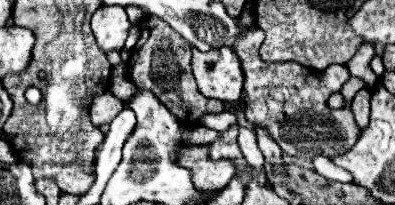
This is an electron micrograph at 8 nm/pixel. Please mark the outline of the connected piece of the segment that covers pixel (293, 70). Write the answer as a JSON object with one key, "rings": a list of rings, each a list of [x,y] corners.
{"rings":[[[260,28],[250,30],[244,38],[234,42],[234,52],[244,66],[244,102],[246,118],[254,126],[264,126],[280,144],[282,152],[292,156],[312,158],[314,154],[334,156],[352,148],[360,128],[354,122],[350,110],[330,110],[326,106],[328,96],[334,90],[340,90],[342,84],[350,78],[346,66],[332,64],[324,72],[314,72],[298,62],[262,62],[258,48],[262,44],[264,32]]]}

